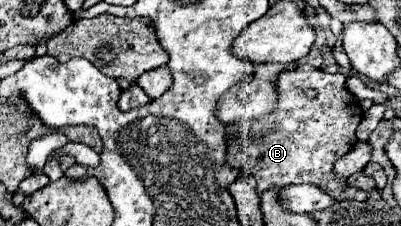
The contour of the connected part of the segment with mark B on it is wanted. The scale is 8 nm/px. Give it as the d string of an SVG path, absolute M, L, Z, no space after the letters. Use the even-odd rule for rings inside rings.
M299 62L297 68L281 72L275 80L277 90L277 108L273 108L271 114L255 120L243 120L243 122L231 122L225 126L227 134L227 166L239 168L243 174L253 174L257 178L257 192L269 188L281 188L289 184L315 184L323 192L327 192L335 200L367 200L367 192L359 188L345 186L335 180L333 176L333 164L353 148L357 142L355 128L363 118L363 110L359 108L357 98L345 88L345 76L343 74L327 74L307 62ZM313 86L319 90L319 96L315 100L309 100L305 96L305 88Z

